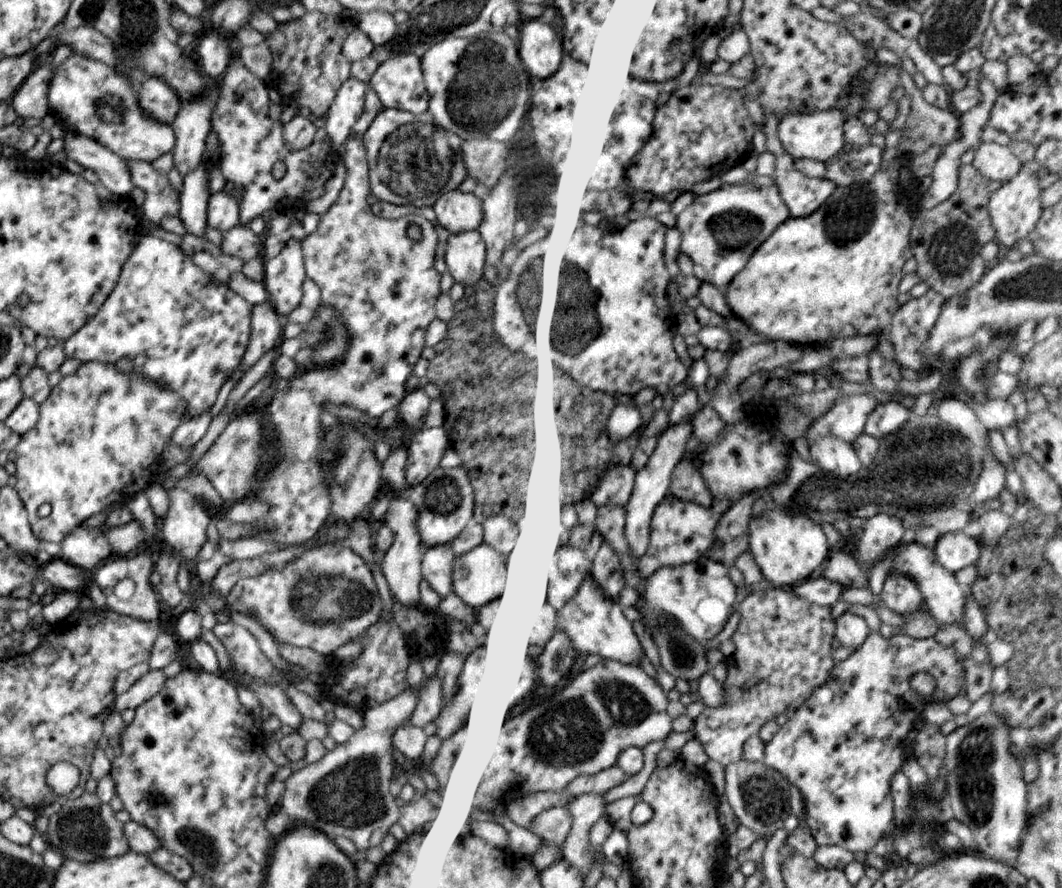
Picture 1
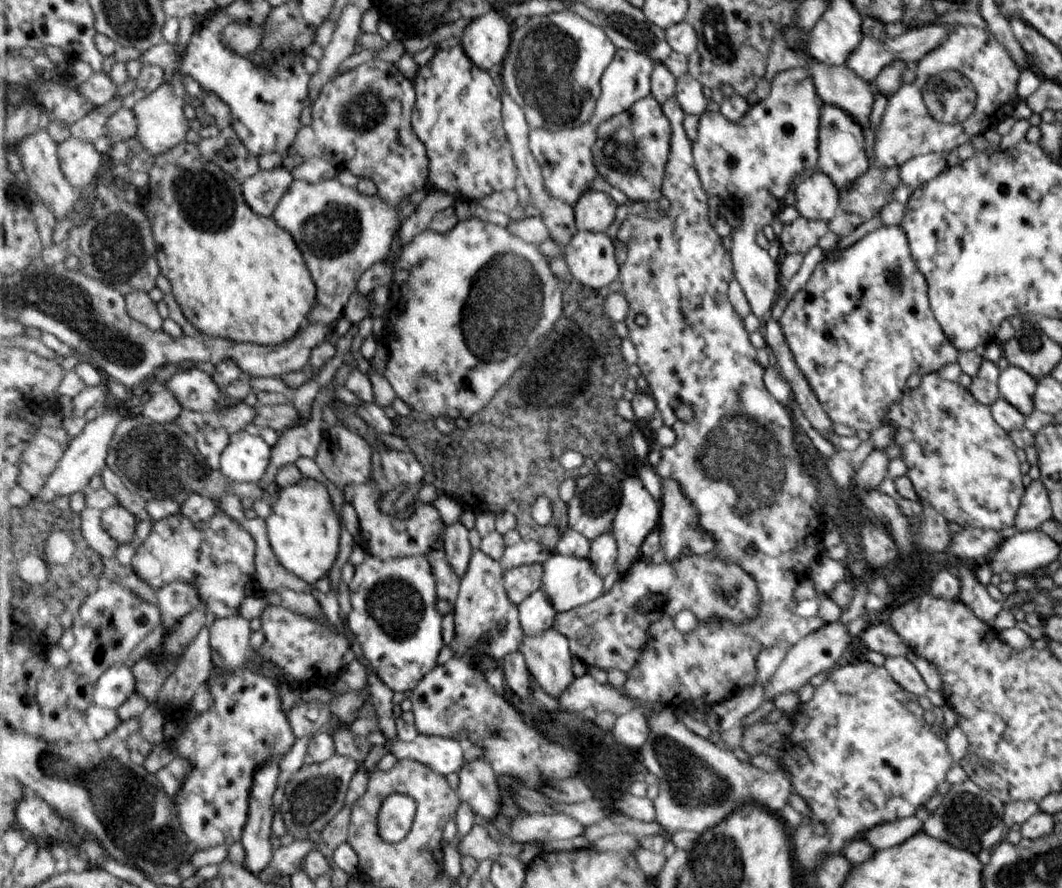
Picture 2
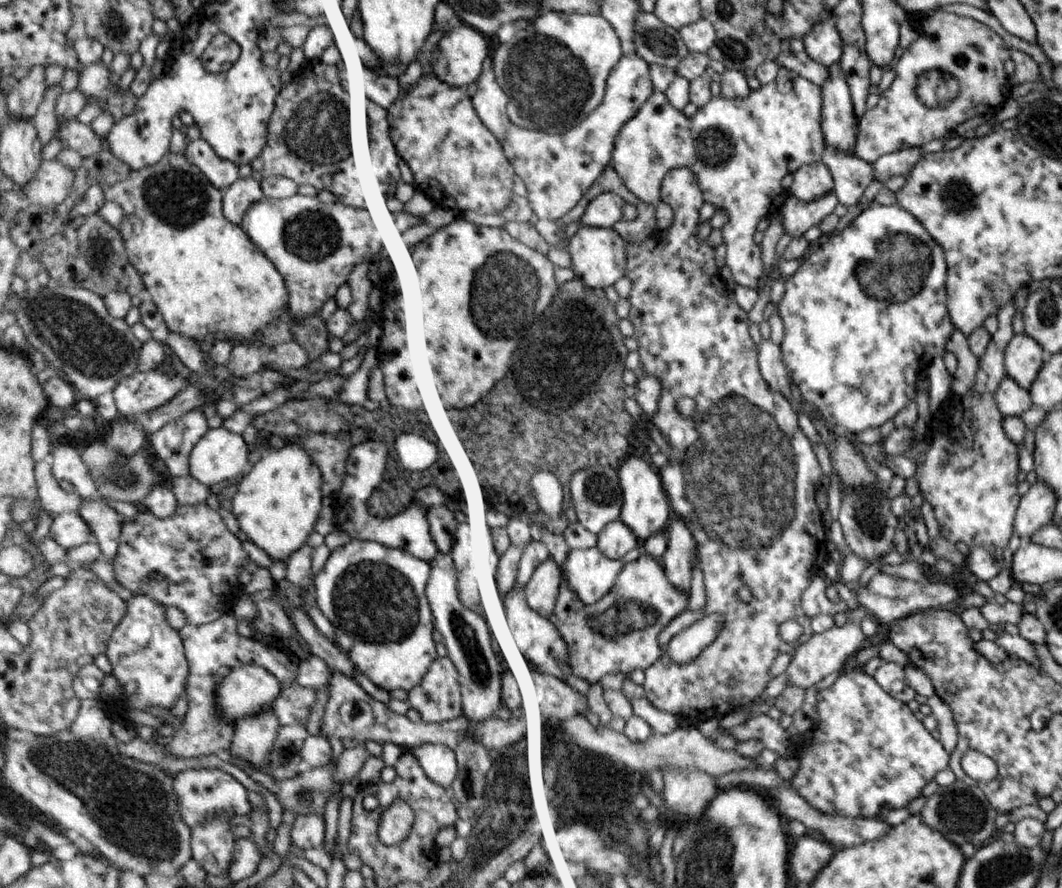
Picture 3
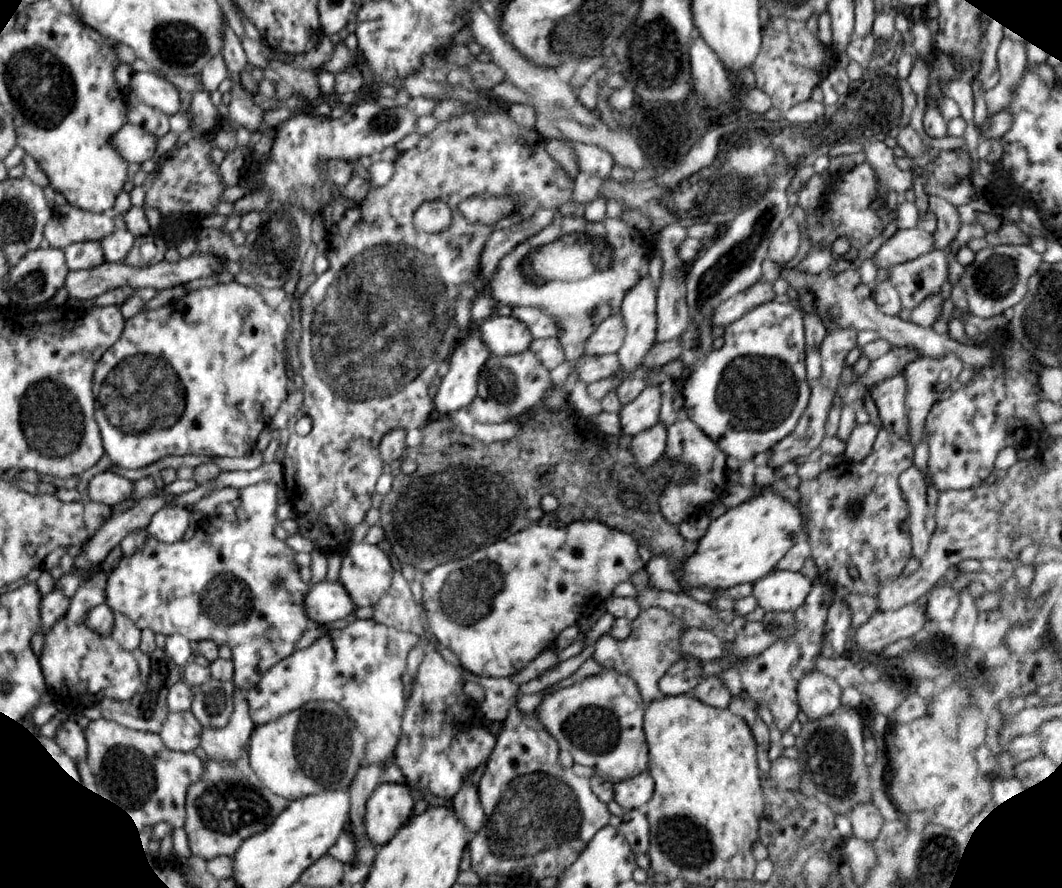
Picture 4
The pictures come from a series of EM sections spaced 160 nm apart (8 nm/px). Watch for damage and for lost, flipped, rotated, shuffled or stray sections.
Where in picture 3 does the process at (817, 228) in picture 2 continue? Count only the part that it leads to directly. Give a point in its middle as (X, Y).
(798, 216)

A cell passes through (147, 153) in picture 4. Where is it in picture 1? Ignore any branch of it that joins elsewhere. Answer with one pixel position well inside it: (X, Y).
(11, 521)

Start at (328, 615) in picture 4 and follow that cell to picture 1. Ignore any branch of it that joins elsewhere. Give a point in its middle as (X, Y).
(454, 211)

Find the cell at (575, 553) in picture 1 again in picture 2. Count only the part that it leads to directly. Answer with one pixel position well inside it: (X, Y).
(521, 582)

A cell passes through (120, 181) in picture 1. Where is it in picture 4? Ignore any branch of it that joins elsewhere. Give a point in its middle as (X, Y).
(110, 488)

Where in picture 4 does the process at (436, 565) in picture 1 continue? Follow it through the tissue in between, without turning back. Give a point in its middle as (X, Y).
(506, 334)

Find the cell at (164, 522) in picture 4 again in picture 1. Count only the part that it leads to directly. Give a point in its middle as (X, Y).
(221, 210)

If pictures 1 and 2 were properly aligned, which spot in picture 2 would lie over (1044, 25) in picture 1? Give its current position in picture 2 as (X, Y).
(43, 13)

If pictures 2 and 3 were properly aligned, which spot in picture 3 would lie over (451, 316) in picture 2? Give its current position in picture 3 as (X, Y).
(458, 314)

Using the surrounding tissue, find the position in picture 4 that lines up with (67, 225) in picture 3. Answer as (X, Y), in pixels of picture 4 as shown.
(791, 864)

